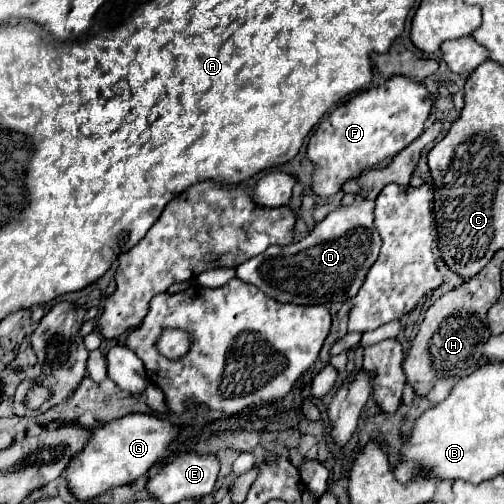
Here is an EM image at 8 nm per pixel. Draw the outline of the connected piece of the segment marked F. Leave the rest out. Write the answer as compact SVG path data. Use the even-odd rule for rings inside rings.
M393 76L385 84L355 94L345 104L337 106L309 138L307 156L315 164L311 192L319 198L333 196L333 186L361 176L365 170L399 154L425 130L425 120L431 114L429 92L405 76Z

